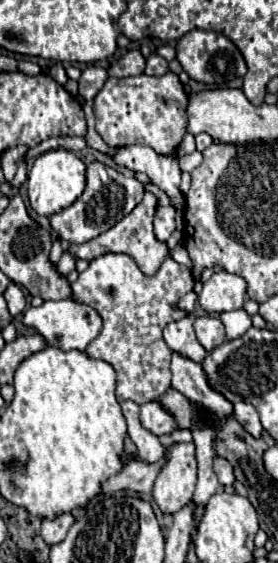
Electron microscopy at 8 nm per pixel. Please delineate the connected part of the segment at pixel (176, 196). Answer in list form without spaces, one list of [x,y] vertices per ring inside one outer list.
[[[131,145],[117,149],[113,155],[115,163],[127,167],[131,171],[143,171],[161,191],[165,191],[171,199],[171,205],[176,209],[176,229],[185,230],[185,195],[181,193],[181,169],[177,155],[159,155],[151,147]]]

